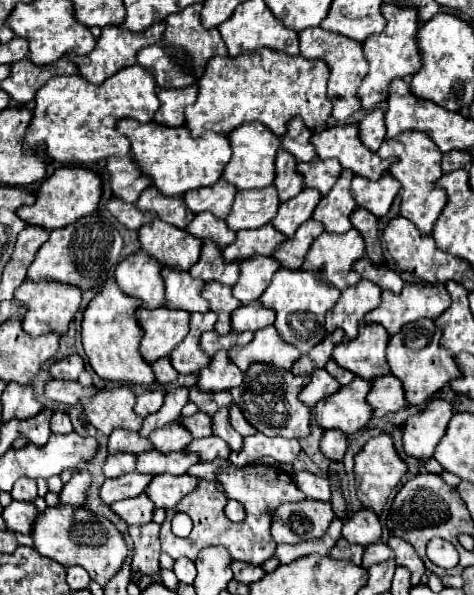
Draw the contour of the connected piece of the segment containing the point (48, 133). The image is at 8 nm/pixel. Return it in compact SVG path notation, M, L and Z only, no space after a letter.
M140 64L122 68L100 86L86 82L80 74L54 76L36 92L34 118L26 130L24 146L44 144L48 158L68 166L88 166L110 156L126 156L130 142L116 132L116 122L122 118L150 122L160 108L156 88L152 72Z

